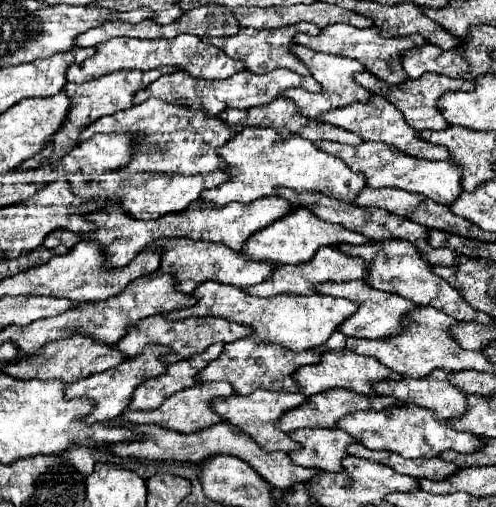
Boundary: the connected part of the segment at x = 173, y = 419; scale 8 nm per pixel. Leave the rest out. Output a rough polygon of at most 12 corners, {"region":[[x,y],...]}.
{"region":[[199,382],[155,410],[125,410],[131,424],[191,434],[221,422],[209,402],[227,382]]}

